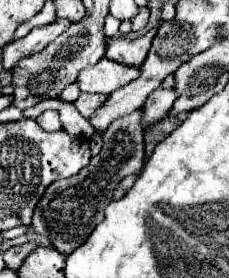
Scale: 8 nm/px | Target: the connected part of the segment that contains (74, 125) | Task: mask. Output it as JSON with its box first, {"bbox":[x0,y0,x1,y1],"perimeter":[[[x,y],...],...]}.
{"bbox":[25,97,95,139],"perimeter":[[[55,97],[55,99],[45,99],[45,103],[41,103],[41,105],[33,107],[33,109],[27,109],[25,115],[27,115],[29,119],[35,119],[39,113],[43,113],[43,111],[47,111],[47,109],[59,111],[59,115],[61,115],[61,125],[63,125],[63,129],[65,129],[69,135],[87,137],[87,139],[89,139],[89,137],[95,133],[95,129],[93,129],[93,127],[87,123],[87,119],[77,111],[77,107],[75,107],[73,103],[69,103],[69,101],[61,101],[59,97]]]}

